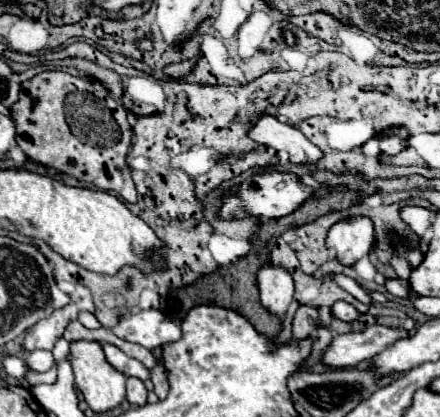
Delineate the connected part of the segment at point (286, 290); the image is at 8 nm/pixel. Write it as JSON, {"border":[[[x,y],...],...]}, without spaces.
{"border":[[[266,264],[258,272],[258,288],[260,288],[262,306],[270,314],[284,318],[294,296],[292,276],[284,268],[274,268],[272,264]]]}

